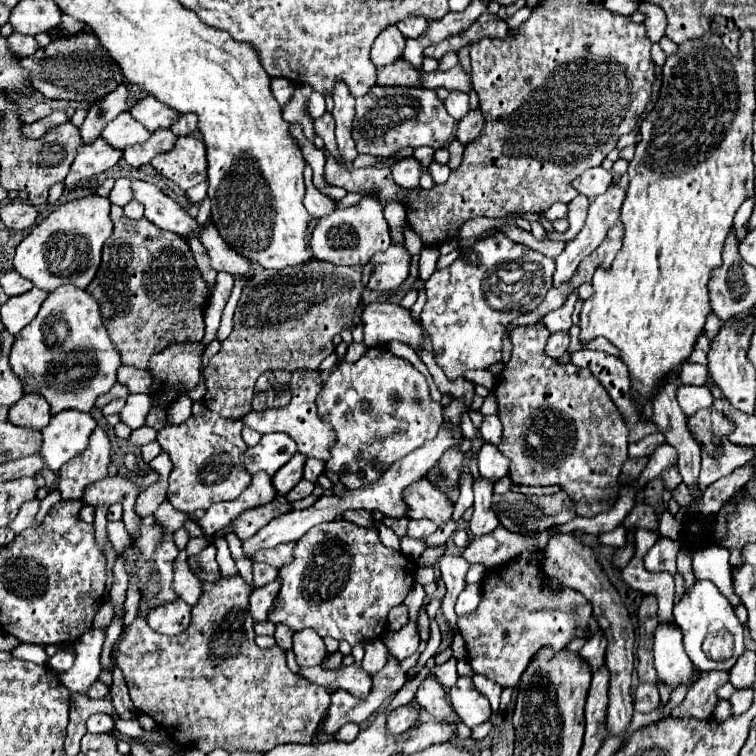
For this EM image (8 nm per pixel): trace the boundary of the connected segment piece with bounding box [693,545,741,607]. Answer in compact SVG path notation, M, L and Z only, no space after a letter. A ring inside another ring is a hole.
M719 545L695 547L693 549L693 573L695 573L695 579L709 579L711 583L715 583L733 607L741 603L733 590L727 549L719 549Z

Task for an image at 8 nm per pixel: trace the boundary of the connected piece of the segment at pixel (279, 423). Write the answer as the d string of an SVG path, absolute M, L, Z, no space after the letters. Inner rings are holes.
M297 369L297 371L293 371L293 377L291 377L291 401L289 401L289 405L285 405L281 409L267 409L263 412L252 410L241 420L247 427L255 429L261 435L275 433L275 431L287 433L299 445L299 453L325 461L329 457L329 445L335 441L335 431L327 423L323 423L317 415L315 399L317 399L322 387L323 381L316 370Z

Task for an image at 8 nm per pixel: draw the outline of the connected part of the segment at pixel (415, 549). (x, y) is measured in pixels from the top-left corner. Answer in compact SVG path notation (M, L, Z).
M404 537L400 539L401 552L411 560L418 559L421 553L428 547L419 539Z

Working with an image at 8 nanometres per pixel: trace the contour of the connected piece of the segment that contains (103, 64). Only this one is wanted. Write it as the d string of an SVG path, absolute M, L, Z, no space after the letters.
M91 31L39 47L33 55L19 59L19 65L29 73L33 89L43 93L47 99L99 101L125 81L117 61L101 47L99 39Z

